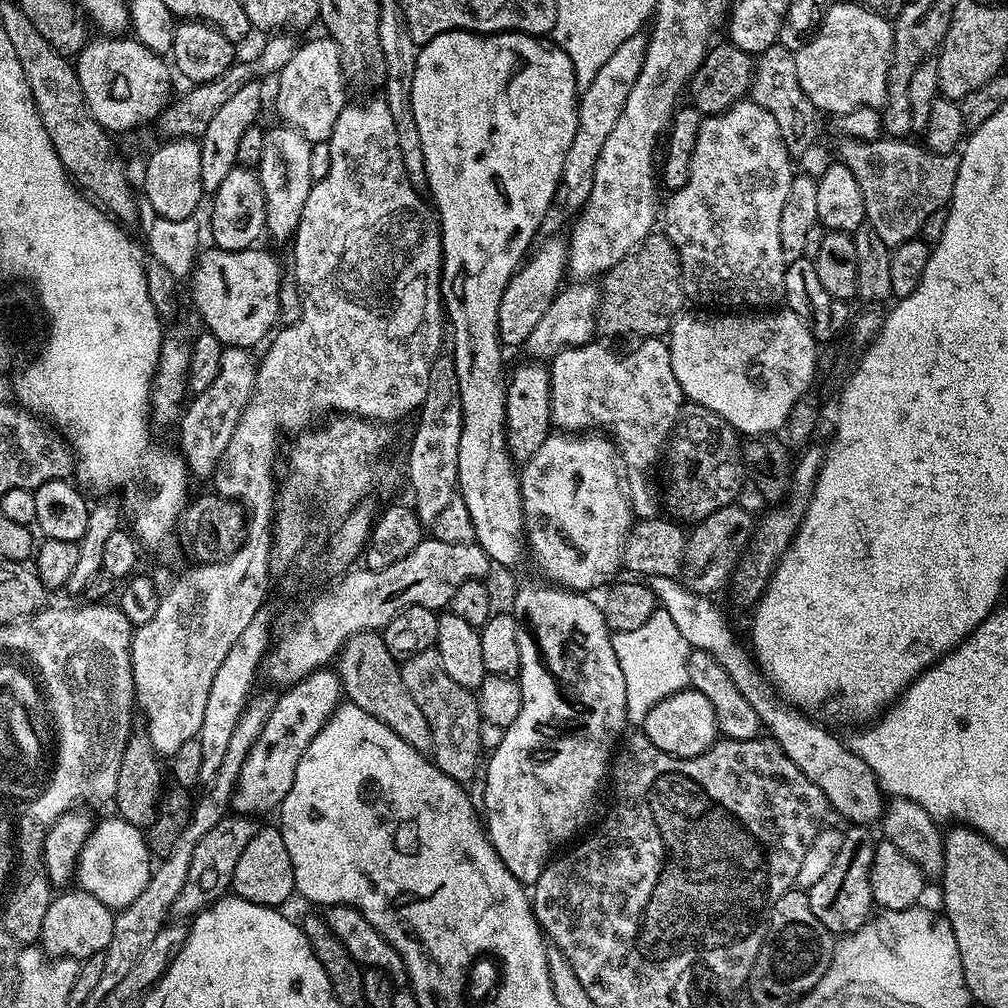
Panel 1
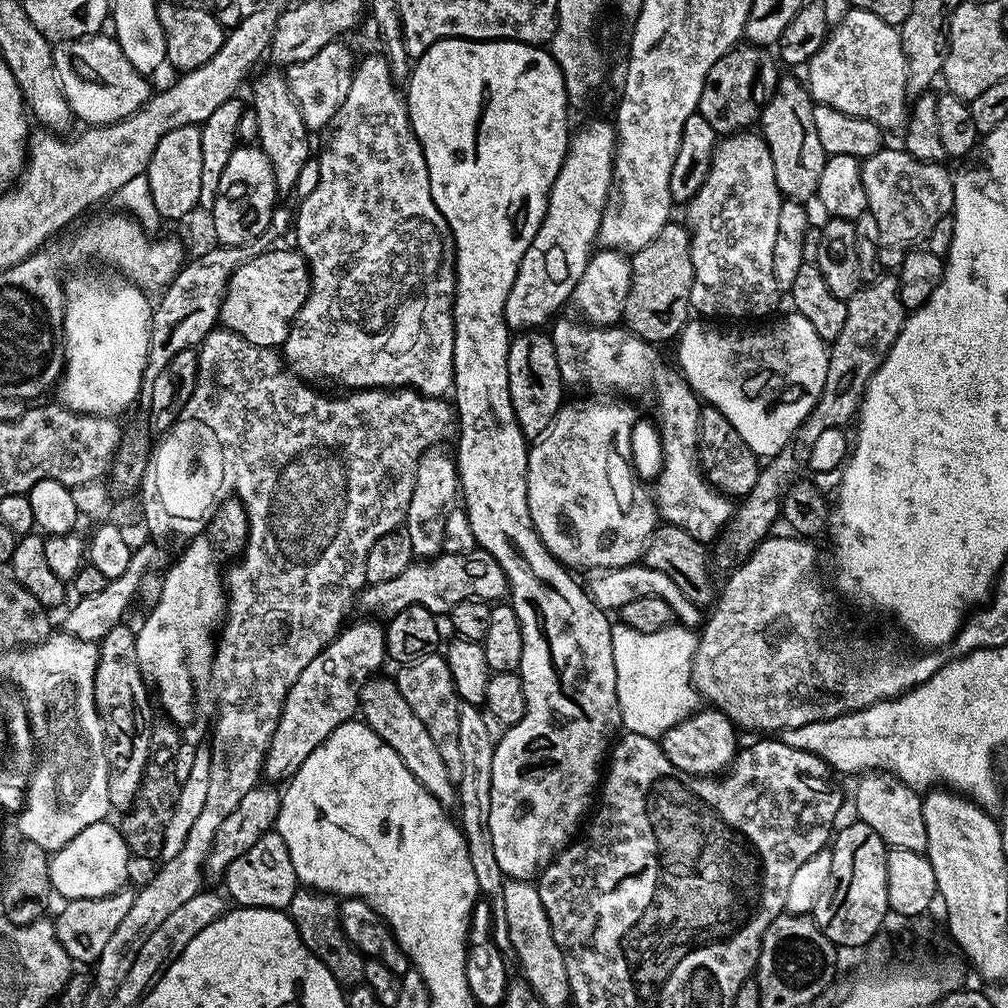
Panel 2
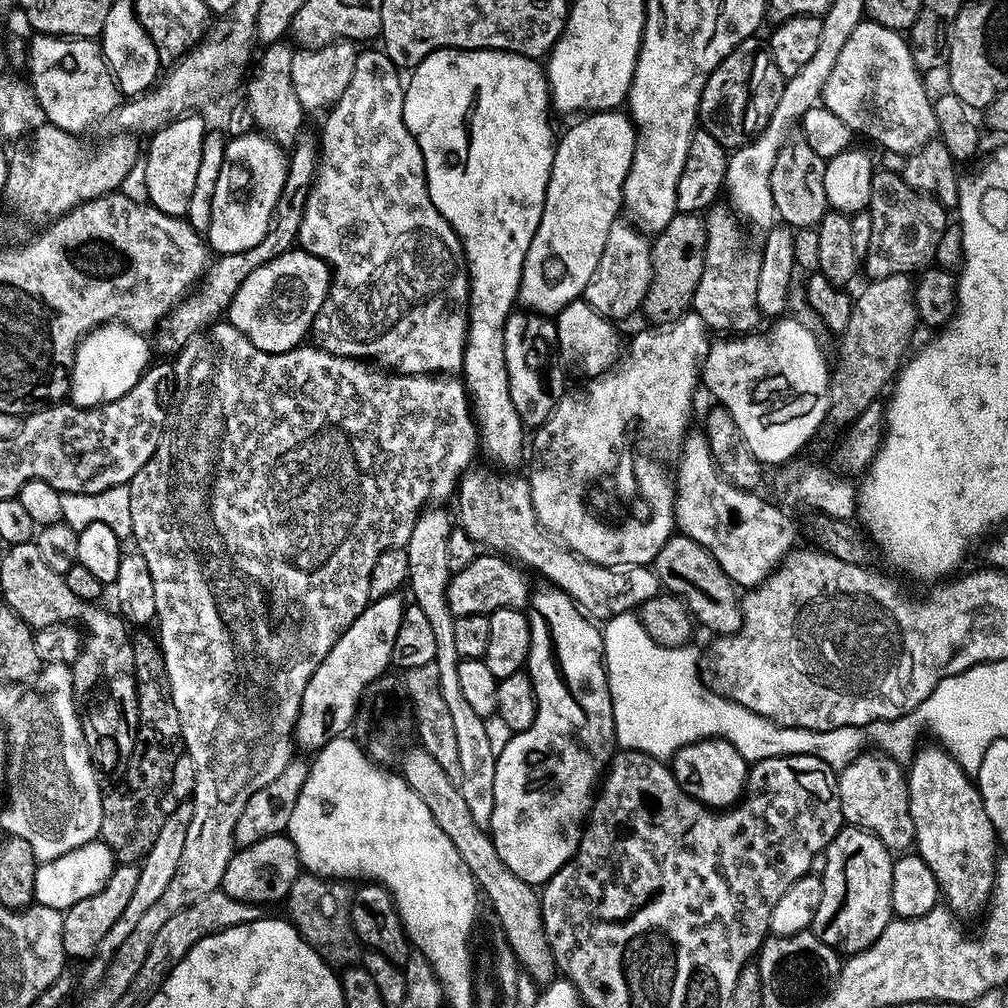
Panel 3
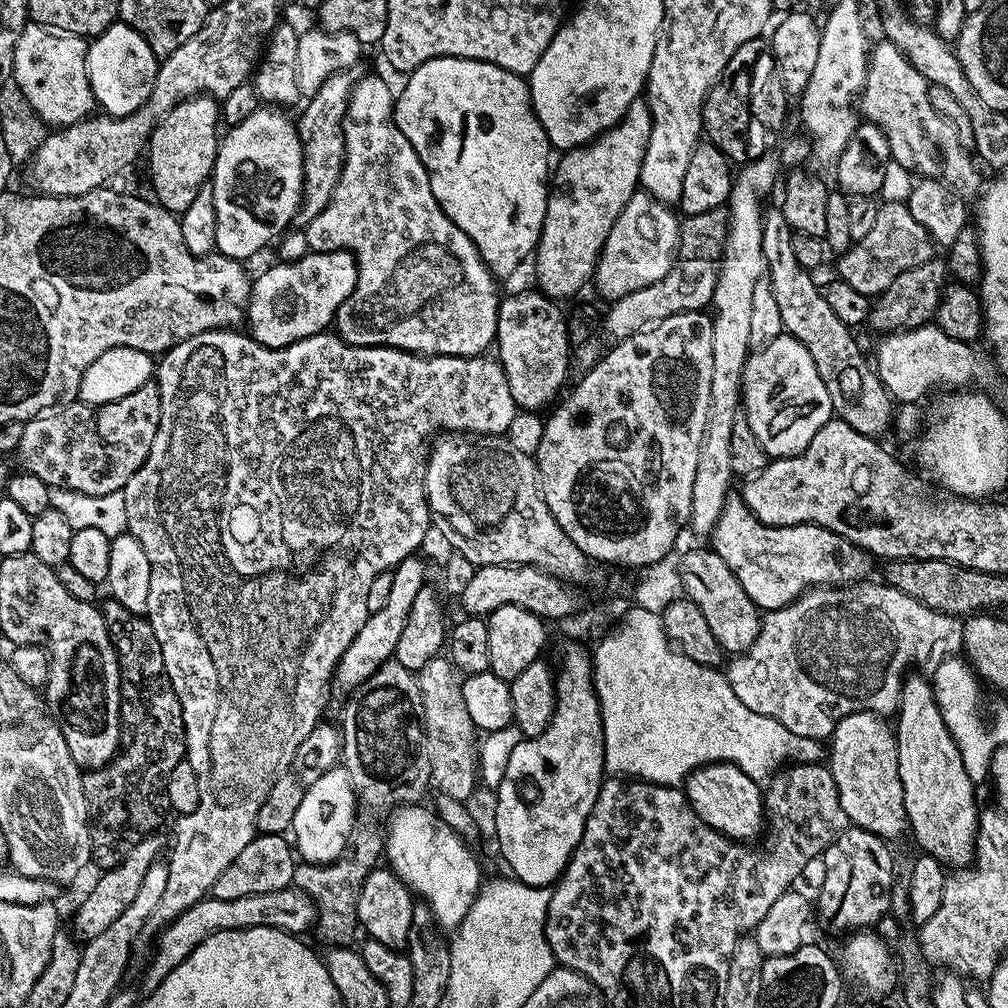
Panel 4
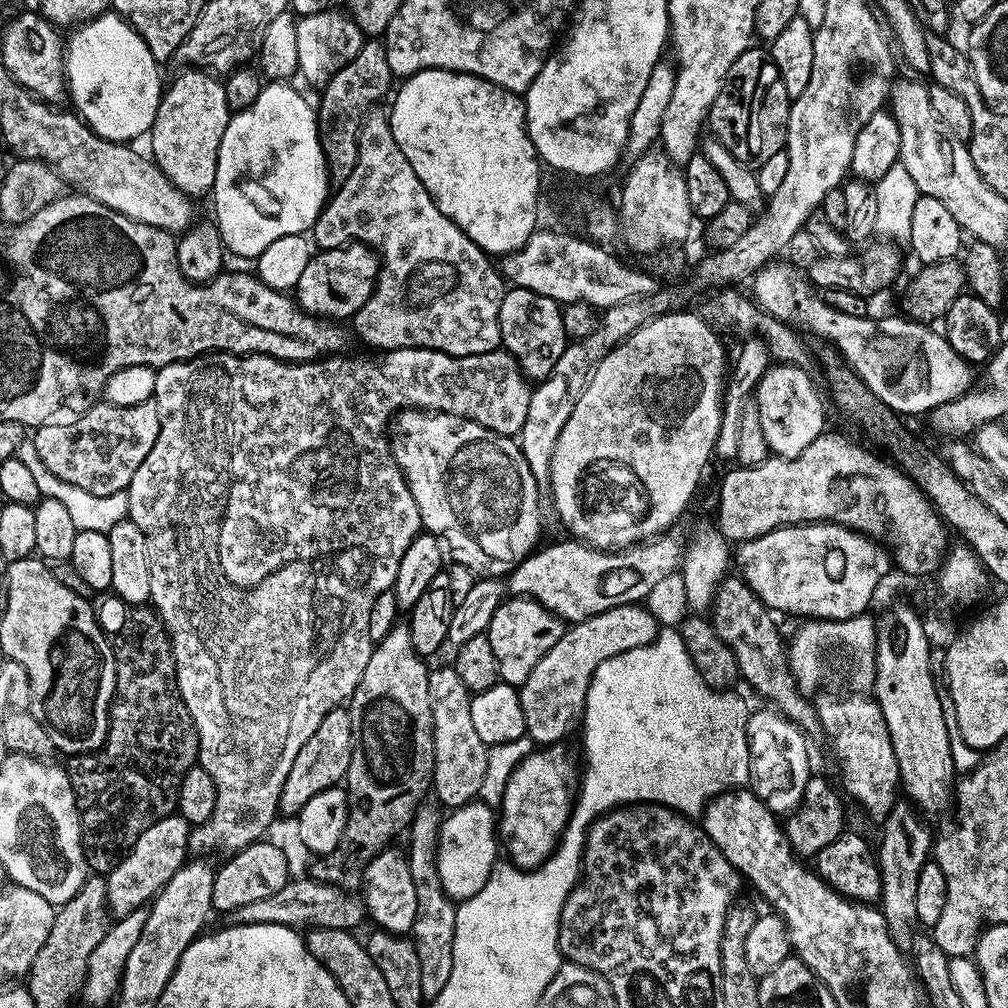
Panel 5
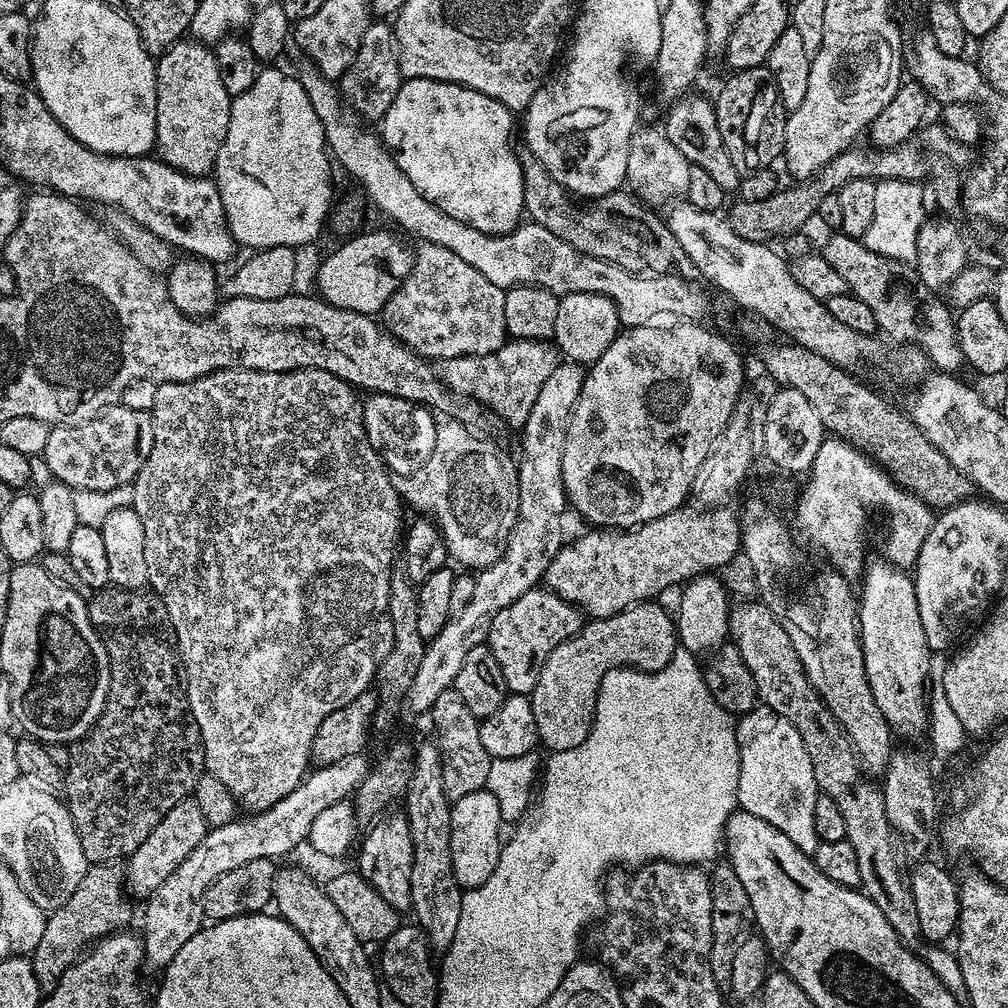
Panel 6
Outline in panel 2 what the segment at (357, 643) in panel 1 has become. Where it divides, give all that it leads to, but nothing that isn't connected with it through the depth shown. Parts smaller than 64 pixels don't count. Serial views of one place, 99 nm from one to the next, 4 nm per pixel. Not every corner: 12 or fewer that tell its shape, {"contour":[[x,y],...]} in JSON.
{"contour":[[395,679],[369,680],[359,715],[455,809],[457,785]]}

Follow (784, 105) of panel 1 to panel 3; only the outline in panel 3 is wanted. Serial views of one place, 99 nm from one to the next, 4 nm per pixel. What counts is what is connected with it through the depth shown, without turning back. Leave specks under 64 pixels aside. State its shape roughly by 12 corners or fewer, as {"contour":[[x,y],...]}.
{"contour":[[800,134],[770,172],[777,217],[815,227],[828,211],[826,160]]}

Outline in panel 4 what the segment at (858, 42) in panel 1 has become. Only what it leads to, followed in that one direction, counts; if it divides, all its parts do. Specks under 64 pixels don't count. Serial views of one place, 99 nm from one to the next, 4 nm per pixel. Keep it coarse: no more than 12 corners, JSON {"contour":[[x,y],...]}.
{"contour":[[886,38],[859,115],[892,159],[975,197],[977,161],[930,106],[927,75]]}

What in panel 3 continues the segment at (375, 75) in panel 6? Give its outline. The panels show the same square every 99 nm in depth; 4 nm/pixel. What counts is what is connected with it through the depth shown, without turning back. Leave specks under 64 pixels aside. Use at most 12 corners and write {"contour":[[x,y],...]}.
{"contour":[[315,135],[291,145],[276,214],[258,246],[211,261],[165,316],[154,348],[180,349],[227,313],[253,270],[291,252],[320,163]]}

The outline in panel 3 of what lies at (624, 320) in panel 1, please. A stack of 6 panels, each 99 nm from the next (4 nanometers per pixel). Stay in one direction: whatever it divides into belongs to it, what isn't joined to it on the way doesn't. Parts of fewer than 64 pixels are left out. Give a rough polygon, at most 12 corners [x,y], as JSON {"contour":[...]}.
{"contour":[[677,212],[652,240],[649,325],[692,306],[702,278],[705,217]]}

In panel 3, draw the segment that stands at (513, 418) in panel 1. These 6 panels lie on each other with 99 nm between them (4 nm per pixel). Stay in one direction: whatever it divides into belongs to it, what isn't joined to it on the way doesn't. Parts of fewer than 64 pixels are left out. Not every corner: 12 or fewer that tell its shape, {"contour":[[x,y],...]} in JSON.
{"contour":[[555,319],[504,322],[504,371],[521,425],[548,421],[566,391]]}

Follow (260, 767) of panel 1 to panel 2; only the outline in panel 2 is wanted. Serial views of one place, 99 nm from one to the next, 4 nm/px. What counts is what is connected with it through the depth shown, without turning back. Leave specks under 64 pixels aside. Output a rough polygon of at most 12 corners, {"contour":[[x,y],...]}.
{"contour":[[383,623],[345,627],[298,674],[264,756],[287,782],[357,715]]}

